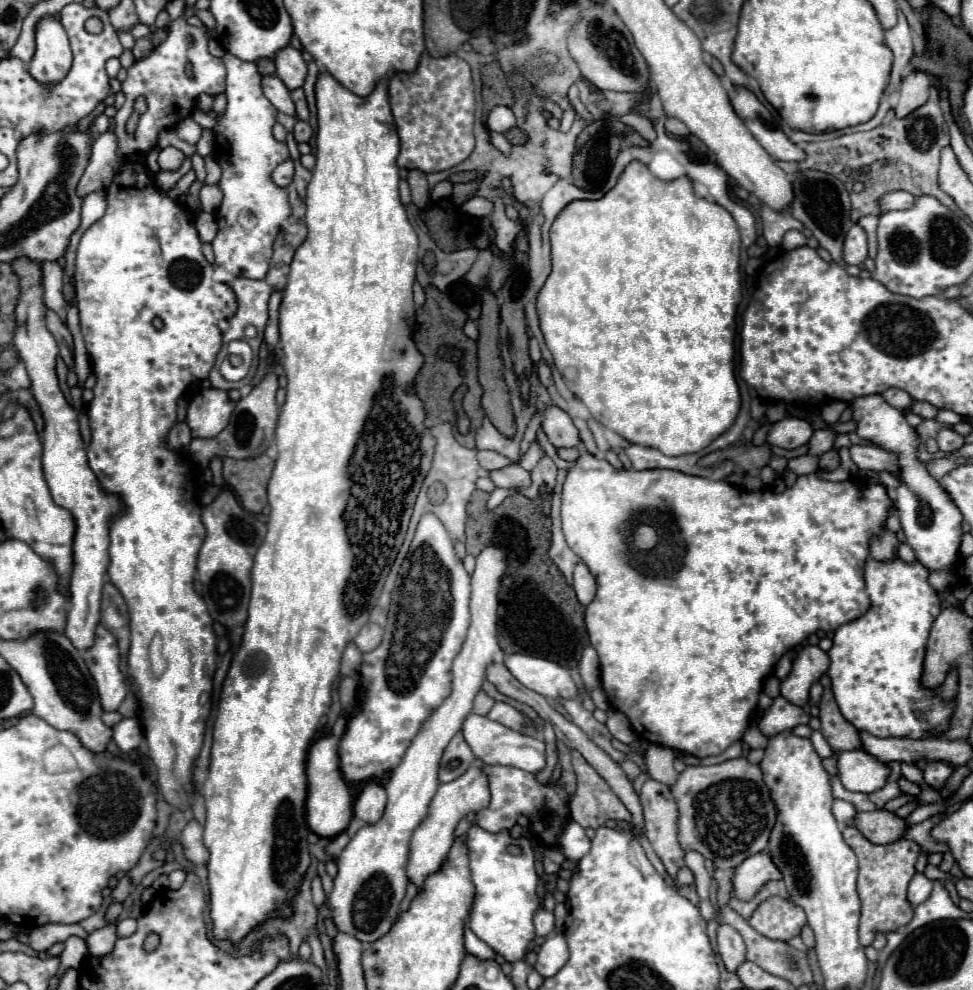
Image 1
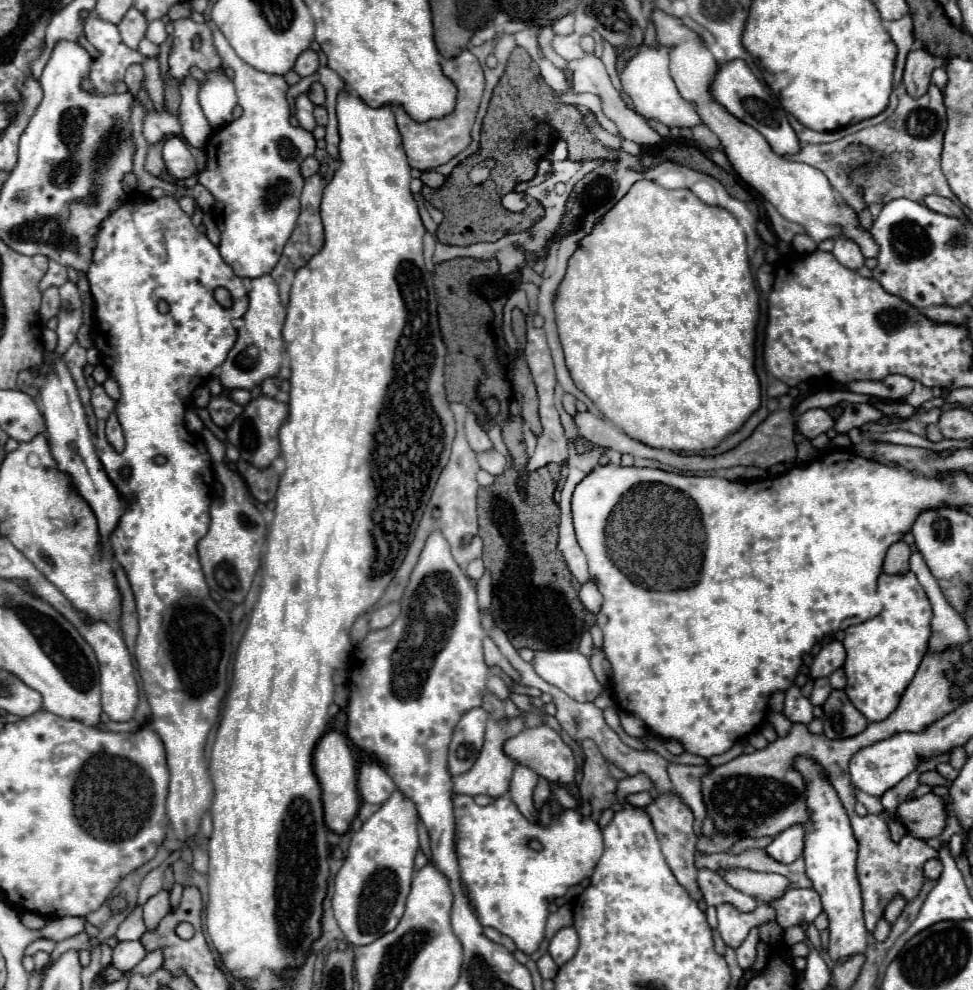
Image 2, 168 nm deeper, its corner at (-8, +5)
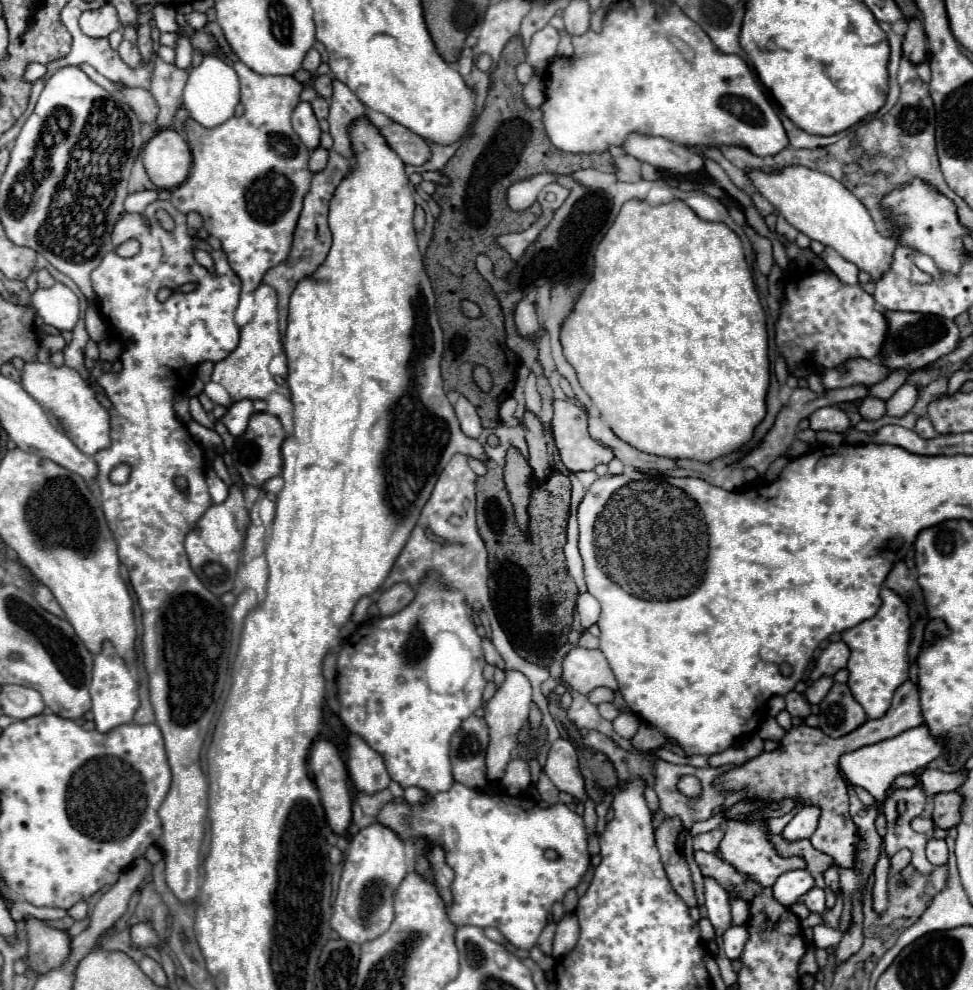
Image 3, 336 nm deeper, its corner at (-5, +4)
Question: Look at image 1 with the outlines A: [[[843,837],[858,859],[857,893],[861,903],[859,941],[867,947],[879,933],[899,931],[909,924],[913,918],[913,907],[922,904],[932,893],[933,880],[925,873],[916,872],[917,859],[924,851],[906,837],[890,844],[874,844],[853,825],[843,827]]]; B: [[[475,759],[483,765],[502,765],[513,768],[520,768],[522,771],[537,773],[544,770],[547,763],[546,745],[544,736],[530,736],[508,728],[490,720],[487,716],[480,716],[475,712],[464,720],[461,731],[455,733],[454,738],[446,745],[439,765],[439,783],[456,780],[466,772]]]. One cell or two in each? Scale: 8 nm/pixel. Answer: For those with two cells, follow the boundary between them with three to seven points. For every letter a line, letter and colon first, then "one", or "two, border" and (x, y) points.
A: two, border (917, 873), (909, 881), (906, 891), (907, 900), (912, 907)
B: two, border (461, 730), (467, 744), (475, 758)

